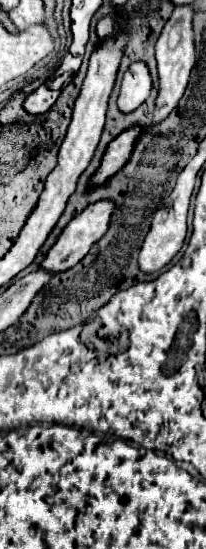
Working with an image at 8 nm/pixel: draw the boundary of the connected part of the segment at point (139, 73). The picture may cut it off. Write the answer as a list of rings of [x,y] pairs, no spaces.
[[[143,62],[131,64],[121,80],[121,90],[119,90],[119,98],[117,98],[119,110],[123,114],[137,110],[145,102],[149,92],[151,92],[149,68]]]

